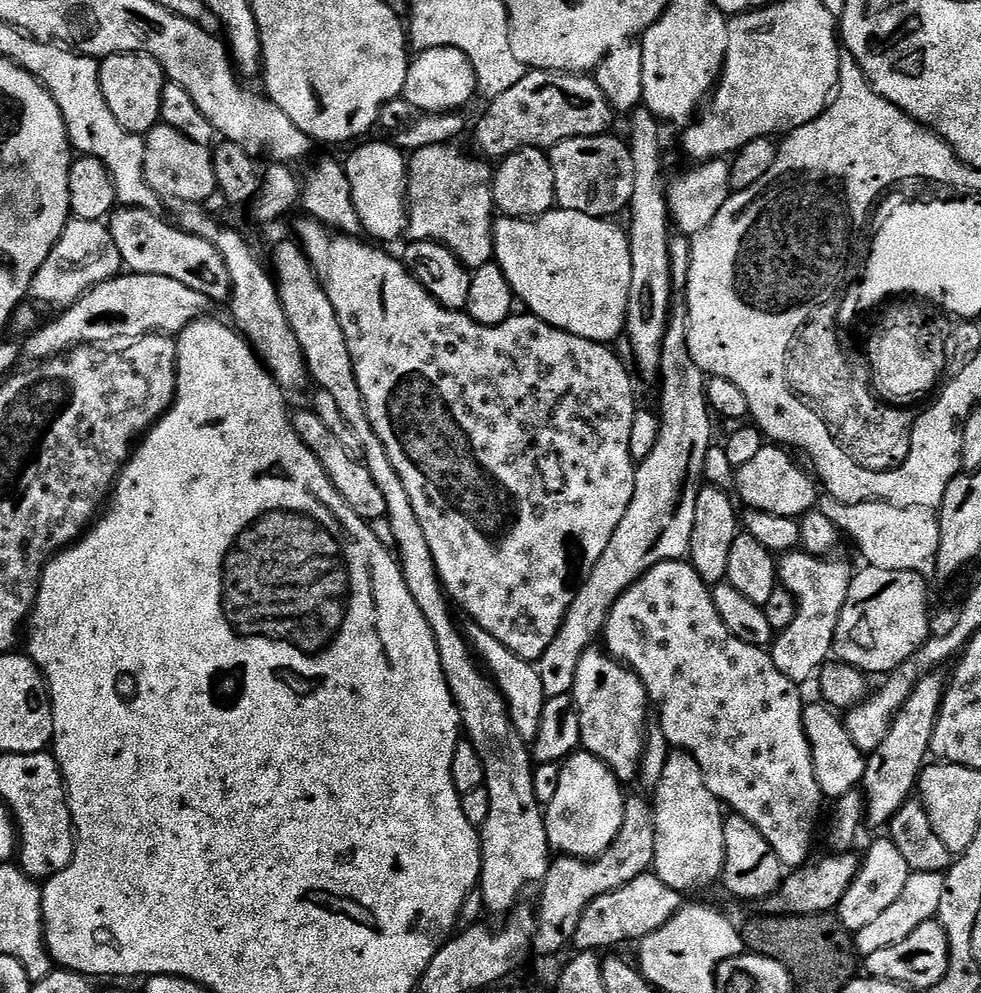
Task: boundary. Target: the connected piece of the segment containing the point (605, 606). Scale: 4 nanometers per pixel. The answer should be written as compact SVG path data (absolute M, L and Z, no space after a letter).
M673 303L662 346L659 379L664 380L664 393L658 407L661 423L658 442L654 442L654 450L639 461L635 496L626 518L614 532L602 558L587 573L585 584L575 589L559 635L539 658L545 697L566 696L575 689L578 662L595 645L592 643L601 639L612 607L627 588L638 583L654 566L671 560L683 561L691 553L694 506L702 487L700 479L704 476L708 447L712 444L714 416L708 406L706 373L690 358L687 303Z

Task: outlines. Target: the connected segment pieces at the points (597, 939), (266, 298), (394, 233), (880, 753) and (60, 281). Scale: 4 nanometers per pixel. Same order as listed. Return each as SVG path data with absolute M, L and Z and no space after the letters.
M655 874L639 876L589 906L576 931L575 947L580 952L596 952L600 948L616 948L627 940L641 942L666 926L681 907L681 893L664 885Z
M198 204L171 205L171 223L183 232L194 234L206 242L210 242L224 259L226 270L232 283L231 323L242 333L245 340L252 345L252 351L260 358L261 364L285 393L300 392L310 384L308 363L302 354L302 346L298 346L298 337L290 326L290 318L286 318L286 310L280 301L280 292L276 289L275 279L269 271L260 265L252 248L232 228L223 228L219 219L213 218Z
M361 143L359 146L356 146L356 147L361 146L361 148L354 149L353 152L349 154L348 160L345 159L343 161L343 166L344 166L344 169L346 170L346 178L350 178L350 190L352 191L352 197L354 198L354 210L358 210L358 218L360 219L361 229L363 229L363 231L365 233L368 231L369 234L373 236L373 238L371 237L371 239L373 241L384 242L384 241L380 241L380 240L396 240L399 238L400 235L403 237L405 235L405 233L407 233L407 231L408 231L408 206L409 206L409 203L408 203L408 160L406 159L405 153L403 151L401 151L401 149L399 147L397 147L397 145L395 143L392 143L393 145L392 144L364 144L363 145L363 144L364 143Z
M940 674L922 677L895 716L882 744L867 757L868 770L864 773L862 791L867 801L868 824L872 823L876 828L883 824L884 827L891 825L898 810L902 810L902 806L913 799L932 751L934 726L938 722L938 714L944 701L945 687L945 677L940 677Z
M73 217L63 228L46 262L38 268L31 283L29 297L35 303L42 302L50 306L58 306L57 308L65 308L76 303L89 288L95 287L102 281L115 279L122 269L123 260L107 225L99 220Z

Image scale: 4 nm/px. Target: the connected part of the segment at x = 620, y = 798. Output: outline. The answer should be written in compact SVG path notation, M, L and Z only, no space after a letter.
M577 750L560 764L558 791L554 802L546 806L544 821L548 846L560 856L576 856L579 860L594 860L610 847L622 830L625 789L610 766L594 754Z

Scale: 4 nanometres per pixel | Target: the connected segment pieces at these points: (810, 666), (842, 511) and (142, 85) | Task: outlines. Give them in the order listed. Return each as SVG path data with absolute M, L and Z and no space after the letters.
M797 550L781 555L778 560L779 583L797 600L796 617L788 628L783 629L775 637L774 643L770 648L770 655L774 666L778 666L778 670L782 670L782 674L786 678L793 680L798 686L804 686L804 683L811 676L813 679L820 669L829 663L830 657L833 655L832 643L834 642L834 634L838 626L838 618L842 614L842 606L846 606L846 598L848 597L848 591L852 585L852 577L854 575L853 569L848 569L842 561L836 559L811 556L809 552Z
M823 493L818 500L818 510L824 517L830 519L830 522L834 522L836 528L838 528L843 535L848 536L848 534L850 534L851 538L856 542L863 558L865 559L864 562L871 568L880 570L906 570L907 572L920 572L924 570L924 566L928 565L929 567L935 561L938 546L941 544L940 520L935 509L928 507L904 507L903 505L886 503L880 500L868 500L866 503L846 504L838 502L836 498L828 493Z
M119 52L100 60L100 85L102 98L110 106L110 114L122 125L122 130L147 134L161 123L162 90L166 77L162 66L153 56L142 52Z

